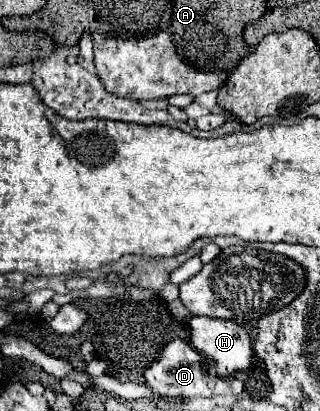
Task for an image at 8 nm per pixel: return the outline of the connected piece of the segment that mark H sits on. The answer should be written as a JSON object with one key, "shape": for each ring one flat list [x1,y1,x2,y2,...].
{"shape":[[193,317,189,321,189,327,191,327,193,347,199,353,207,355,207,359,211,363,211,369,219,377,227,377,227,375,231,375,235,371,245,371,251,365,251,357,253,357,251,337,235,321,223,321,223,319,211,319,211,317]]}

